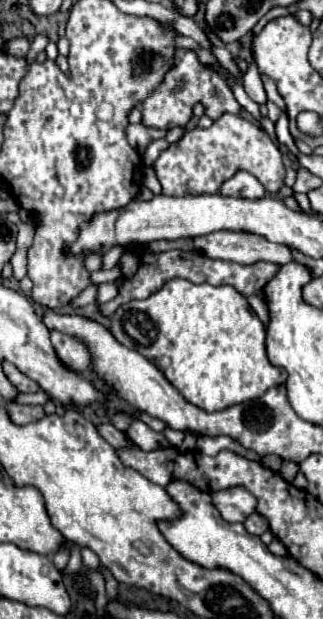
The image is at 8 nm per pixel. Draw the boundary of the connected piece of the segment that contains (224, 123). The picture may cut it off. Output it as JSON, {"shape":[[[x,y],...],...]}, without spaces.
{"shape":[[[231,113],[221,115],[209,129],[187,131],[181,141],[169,143],[153,167],[163,187],[163,195],[217,195],[221,183],[231,179],[237,171],[255,175],[271,193],[279,191],[285,179],[281,151],[269,135],[255,123]]]}

